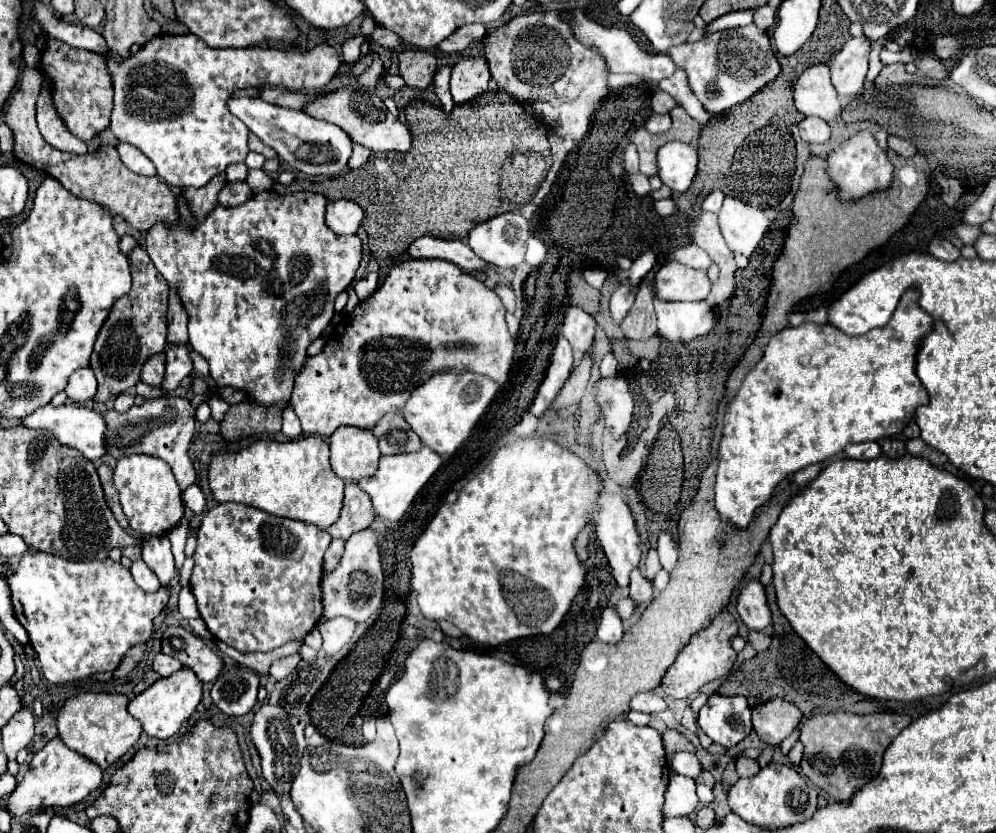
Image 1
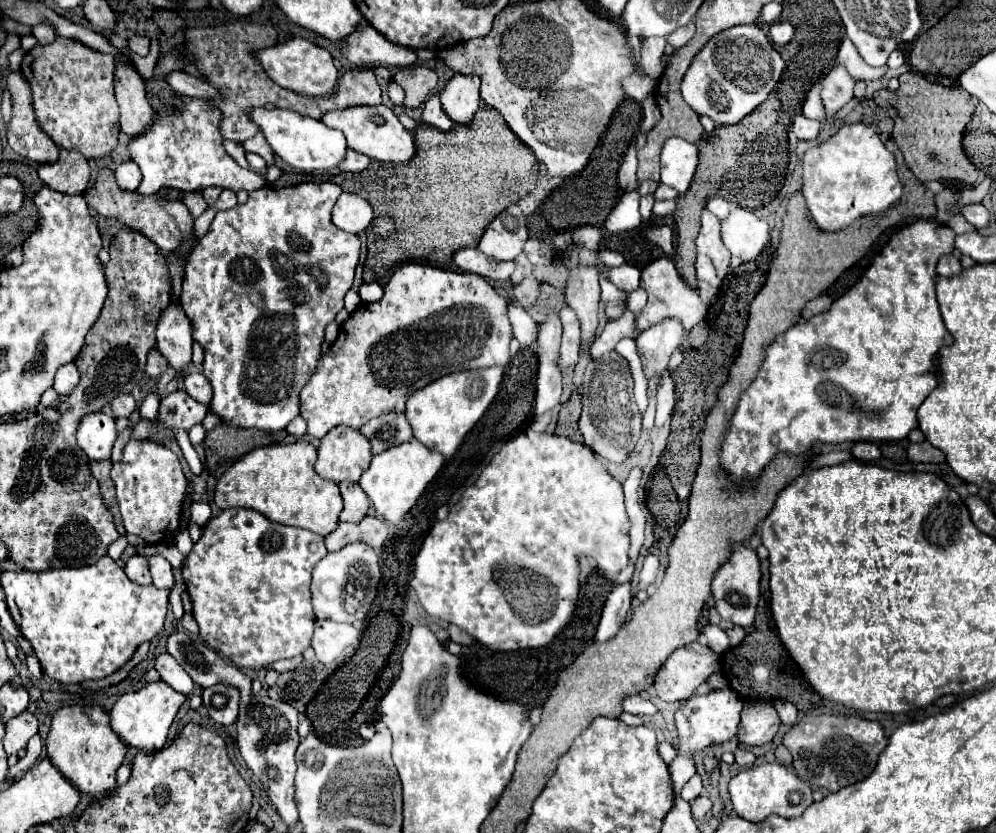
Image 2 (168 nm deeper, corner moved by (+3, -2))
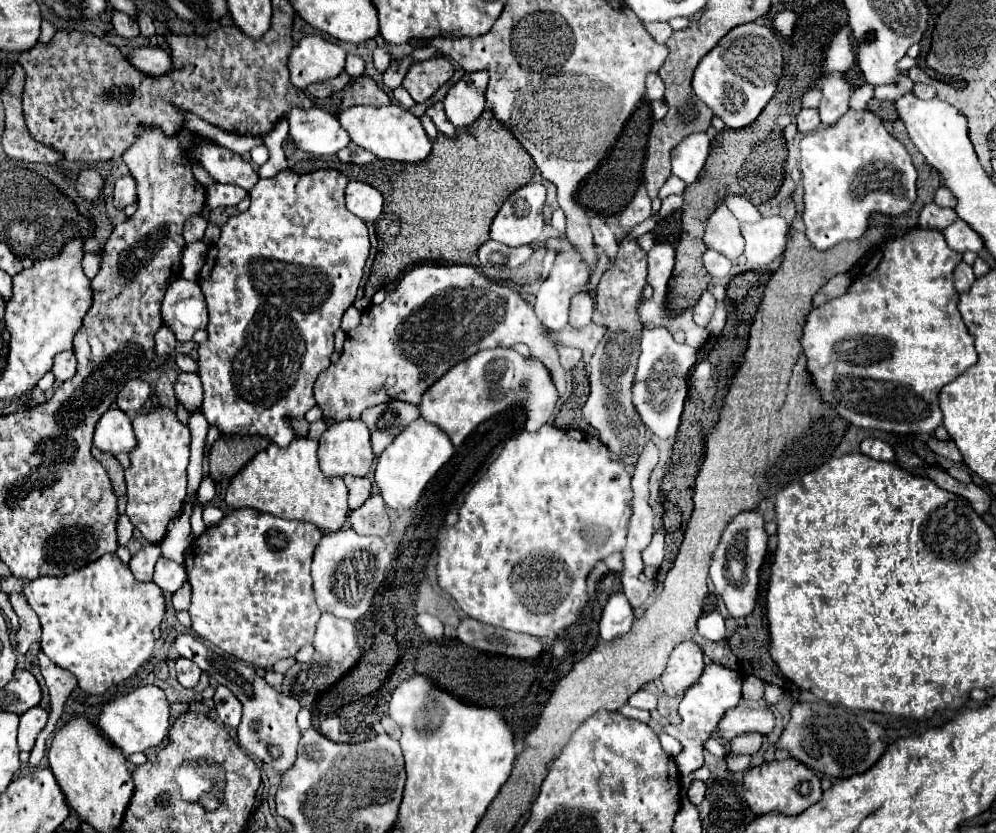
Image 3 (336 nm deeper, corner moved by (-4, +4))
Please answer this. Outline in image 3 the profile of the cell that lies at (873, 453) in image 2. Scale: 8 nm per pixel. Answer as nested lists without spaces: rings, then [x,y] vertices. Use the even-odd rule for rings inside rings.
[[[865,438],[861,442],[861,452],[875,458],[875,460],[893,460],[895,458],[893,448],[887,442],[877,440],[877,438]]]

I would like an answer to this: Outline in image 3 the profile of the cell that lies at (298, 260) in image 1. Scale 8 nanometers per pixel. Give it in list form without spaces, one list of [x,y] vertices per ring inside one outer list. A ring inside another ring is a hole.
[[[283,170],[273,178],[259,180],[253,190],[251,190],[251,206],[241,212],[231,216],[223,226],[221,226],[221,238],[217,244],[209,248],[209,260],[205,258],[205,264],[201,268],[201,274],[197,278],[203,296],[207,300],[209,308],[209,340],[199,344],[199,376],[203,382],[205,398],[203,398],[203,416],[207,418],[209,424],[217,426],[223,434],[261,434],[271,438],[279,446],[287,446],[295,434],[291,420],[293,418],[303,418],[307,410],[315,406],[313,398],[313,382],[319,376],[321,370],[325,370],[331,364],[331,354],[333,354],[333,332],[341,324],[343,312],[353,304],[361,276],[363,276],[363,266],[369,256],[369,236],[367,236],[367,226],[353,216],[345,208],[345,188],[347,188],[349,178],[339,172],[339,170],[317,170],[311,174],[293,174],[291,170]]]

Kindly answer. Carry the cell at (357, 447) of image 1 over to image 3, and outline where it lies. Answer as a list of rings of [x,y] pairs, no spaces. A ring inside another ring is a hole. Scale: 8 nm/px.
[[[343,420],[331,424],[319,440],[319,466],[325,476],[367,476],[375,454],[371,450],[371,434],[363,420]]]

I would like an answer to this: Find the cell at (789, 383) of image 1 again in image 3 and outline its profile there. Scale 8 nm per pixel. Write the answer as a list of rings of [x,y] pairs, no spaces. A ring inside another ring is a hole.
[[[915,226],[902,236],[888,238],[885,244],[881,244],[879,250],[867,262],[867,266],[863,268],[863,272],[853,280],[853,284],[849,286],[849,290],[841,298],[833,298],[833,300],[825,302],[819,308],[813,308],[809,312],[807,324],[805,324],[803,336],[801,336],[803,354],[807,358],[807,374],[809,374],[807,380],[817,388],[823,402],[833,406],[843,420],[847,420],[849,424],[853,424],[857,428],[897,432],[897,434],[925,434],[925,432],[931,434],[941,424],[943,414],[941,414],[939,404],[937,404],[937,396],[939,396],[941,388],[945,384],[949,384],[951,380],[955,380],[959,374],[963,374],[967,368],[971,368],[977,362],[973,338],[969,336],[969,332],[961,320],[961,314],[957,310],[957,290],[953,286],[953,268],[957,266],[959,260],[961,260],[961,254],[947,246],[943,232]]]

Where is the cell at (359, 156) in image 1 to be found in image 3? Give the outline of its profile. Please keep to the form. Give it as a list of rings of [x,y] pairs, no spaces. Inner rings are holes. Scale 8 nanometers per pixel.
[[[351,142],[349,146],[345,146],[343,150],[339,150],[337,156],[339,156],[341,162],[351,162],[351,164],[369,164],[369,162],[375,160],[375,156],[373,156],[371,152],[359,148],[359,146],[353,144],[353,142]]]

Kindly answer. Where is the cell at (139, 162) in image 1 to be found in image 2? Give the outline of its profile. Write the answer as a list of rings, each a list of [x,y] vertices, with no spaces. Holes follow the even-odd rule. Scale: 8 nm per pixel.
[[[132,160],[120,164],[120,166],[116,168],[114,176],[116,176],[118,188],[122,188],[122,190],[126,190],[126,192],[134,192],[134,190],[138,188],[138,184],[140,184],[140,168],[138,168]]]

